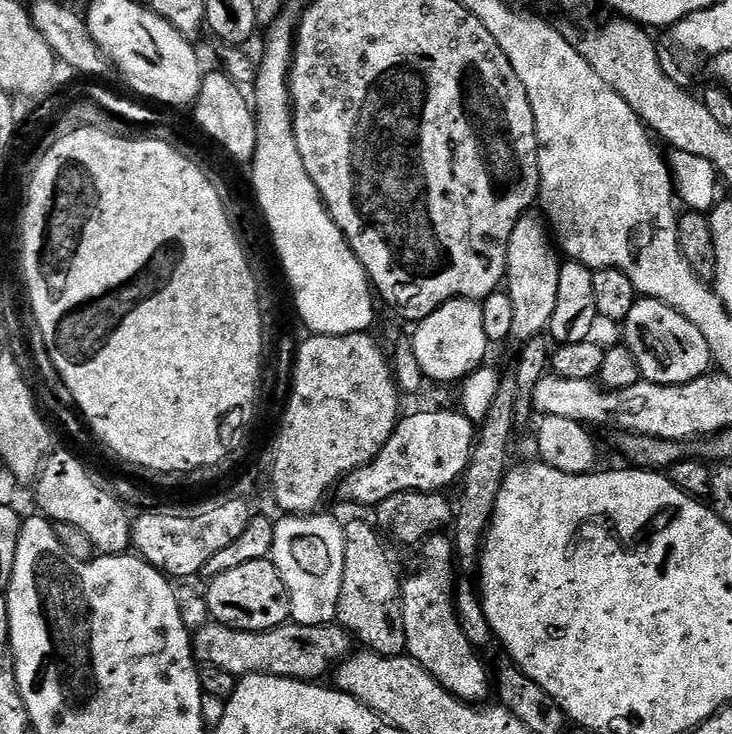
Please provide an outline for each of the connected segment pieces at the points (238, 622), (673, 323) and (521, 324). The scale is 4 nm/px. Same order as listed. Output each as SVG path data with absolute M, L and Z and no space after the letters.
M271 559L246 562L235 570L226 570L226 574L211 577L207 583L206 599L215 623L247 632L265 632L289 623L292 597L288 595L282 574L278 574Z
M637 299L622 328L623 343L632 351L641 377L652 384L685 384L713 367L712 351L706 346L706 338L702 338L702 330L660 300Z
M530 210L518 220L508 243L506 290L515 308L510 338L518 341L518 344L525 344L547 331L554 314L554 302L558 302L558 274L562 256L549 228L541 211Z

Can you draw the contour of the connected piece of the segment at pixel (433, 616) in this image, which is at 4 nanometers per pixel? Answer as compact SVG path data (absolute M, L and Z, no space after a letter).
M437 534L429 536L423 544L419 545L420 565L416 572L412 572L403 581L400 589L400 601L402 602L402 626L406 626L406 652L414 662L422 666L430 675L440 683L454 698L458 698L464 704L480 706L484 700L494 692L494 684L490 679L490 668L480 661L481 653L472 645L470 638L462 634L462 626L458 622L456 613L456 585L458 583L457 569L454 567L453 541L447 535Z

